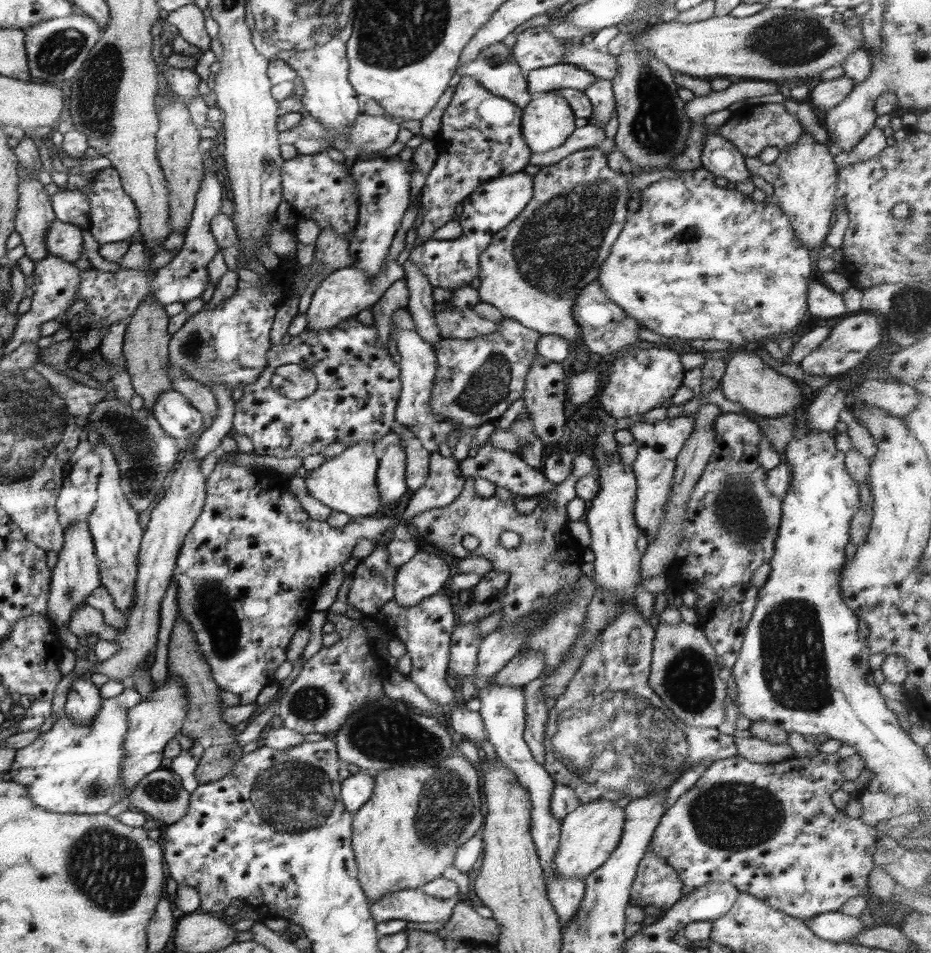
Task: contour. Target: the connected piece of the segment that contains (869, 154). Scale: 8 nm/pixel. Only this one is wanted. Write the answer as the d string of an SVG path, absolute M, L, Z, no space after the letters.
M874 126L854 148L851 148L848 152L841 151L836 154L834 162L841 164L843 167L856 164L878 156L884 148L886 148L886 136L883 133L883 129Z

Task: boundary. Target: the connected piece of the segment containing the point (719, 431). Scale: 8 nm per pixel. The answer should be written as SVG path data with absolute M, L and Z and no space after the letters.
M723 413L715 420L715 450L694 485L686 501L685 520L681 522L681 543L675 548L674 564L667 572L672 578L670 589L680 595L686 591L698 593L694 610L699 616L697 626L704 631L717 654L718 664L730 670L741 649L746 625L750 623L756 603L758 588L750 584L754 572L772 560L774 541L781 521L781 501L766 488L768 472L758 464L758 444L762 432L751 416L740 413Z

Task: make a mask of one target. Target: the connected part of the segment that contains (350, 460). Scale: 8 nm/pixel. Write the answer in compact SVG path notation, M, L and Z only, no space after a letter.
M374 443L354 444L340 455L334 458L326 458L324 464L314 469L314 471L306 472L308 477L304 478L304 482L310 496L330 509L343 512L349 517L374 517L384 514L384 506L382 506L382 500L380 500L380 494L378 494L378 488L376 488L376 472L379 460L374 454L374 447Z

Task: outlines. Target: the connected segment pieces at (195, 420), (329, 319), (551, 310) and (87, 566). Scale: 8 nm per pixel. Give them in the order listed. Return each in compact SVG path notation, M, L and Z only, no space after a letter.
M174 389L158 396L151 413L168 436L180 441L187 440L204 426L203 414Z
M409 204L409 208L402 217L400 227L391 242L388 254L386 255L383 267L379 273L369 277L362 269L356 267L346 267L331 272L325 276L314 291L311 303L305 312L307 314L307 326L315 331L331 329L343 320L356 317L364 308L370 308L382 297L384 292L390 288L390 285L396 280L405 279L405 272L402 265L398 264L396 258L404 248L406 248L406 233L416 221L418 206L414 207Z
M590 147L585 148L583 151L574 152L574 154L566 156L566 158L558 161L556 164L540 167L540 170L536 172L533 179L533 195L530 202L528 202L524 207L524 210L522 210L513 222L510 222L508 226L502 228L502 230L492 237L491 243L480 255L480 272L478 276L480 285L478 286L477 291L479 292L480 300L498 308L504 318L518 321L524 326L538 331L541 335L554 334L567 340L570 343L570 346L574 348L574 354L576 354L577 360L581 360L583 364L588 364L588 362L590 362L590 351L581 339L581 330L579 329L579 324L574 320L572 309L574 301L582 288L597 280L602 262L608 258L614 240L618 238L618 235L626 223L630 214L627 207L628 200L630 200L629 184L635 179L635 174L633 174L633 172L625 172L624 174L621 172L614 172L614 170L608 166L606 155L604 155L600 149Z
M87 521L64 526L64 533L64 546L58 551L58 562L54 566L53 583L49 592L48 610L45 612L48 620L59 623L59 627L71 619L73 609L85 604L87 596L90 596L98 586L101 586L100 567L98 567L98 559L96 559L96 552L94 552L94 539L91 537Z

